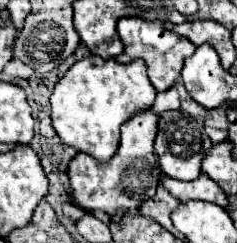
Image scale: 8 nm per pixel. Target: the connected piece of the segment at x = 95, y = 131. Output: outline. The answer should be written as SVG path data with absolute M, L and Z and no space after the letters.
M90 55L90 57L84 57L80 61L76 61L68 71L66 75L58 81L52 97L50 97L50 103L52 103L52 125L58 133L58 137L82 151L82 153L88 153L92 155L94 159L98 161L108 161L116 149L118 149L118 143L120 143L120 125L126 123L132 115L136 115L138 111L142 109L150 109L154 105L154 99L156 99L156 89L152 87L148 75L146 75L146 63L142 59L134 59L132 63L118 63L116 59L100 59L96 55Z

